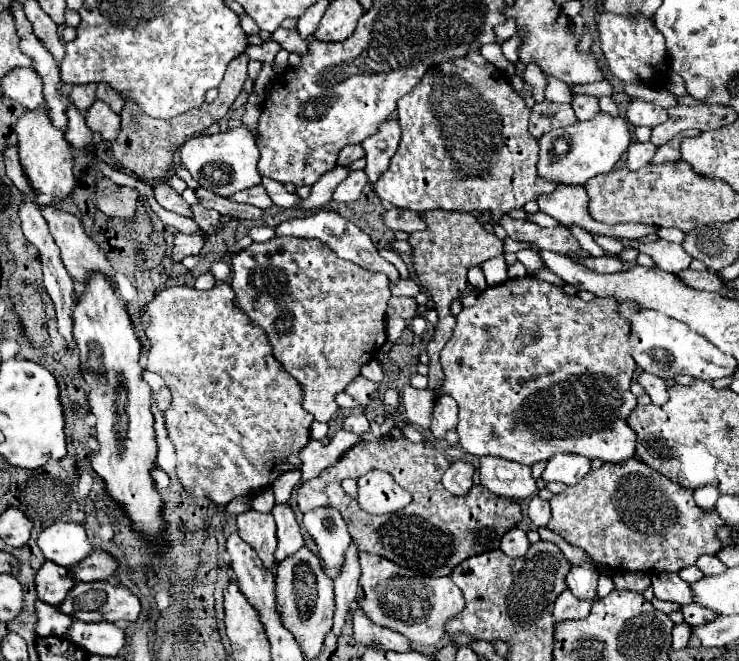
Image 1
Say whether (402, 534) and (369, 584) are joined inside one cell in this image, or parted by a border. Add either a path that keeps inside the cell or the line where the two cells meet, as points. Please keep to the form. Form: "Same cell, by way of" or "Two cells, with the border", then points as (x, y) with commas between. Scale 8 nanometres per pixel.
Two cells, with the border (359, 552), (381, 555), (383, 558), (390, 559), (390, 561), (402, 567), (409, 567), (422, 575), (450, 576)

